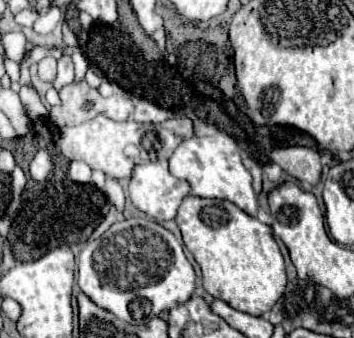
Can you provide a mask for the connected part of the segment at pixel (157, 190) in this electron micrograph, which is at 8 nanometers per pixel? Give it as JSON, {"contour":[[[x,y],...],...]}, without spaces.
{"contour":[[[167,160],[147,162],[133,168],[129,182],[131,202],[157,222],[173,220],[189,184],[167,170]]]}

